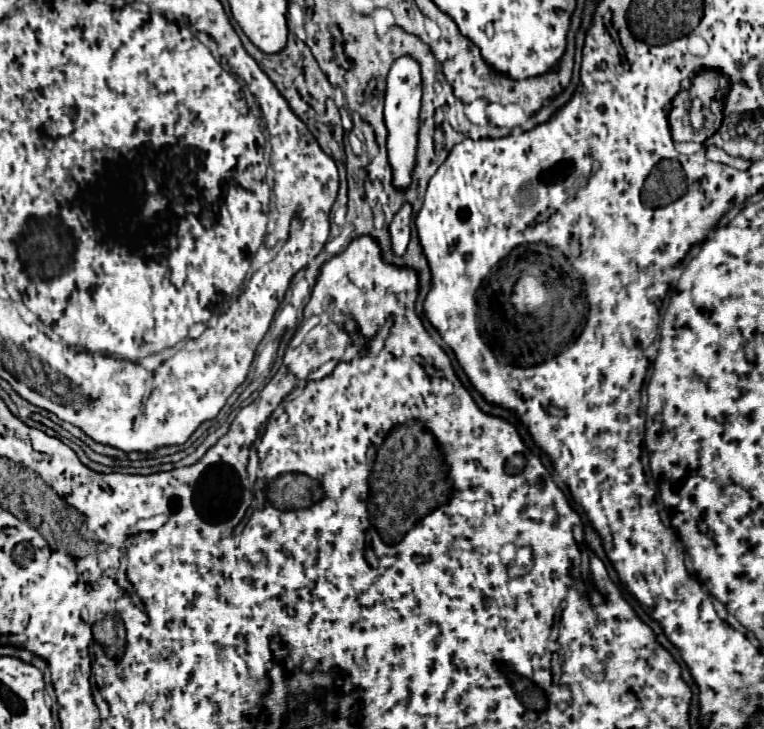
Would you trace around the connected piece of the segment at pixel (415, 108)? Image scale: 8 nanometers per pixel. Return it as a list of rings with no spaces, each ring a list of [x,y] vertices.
[[[397,58],[387,76],[385,92],[385,126],[387,126],[387,158],[393,172],[393,186],[397,190],[407,190],[411,184],[411,174],[415,168],[417,132],[419,132],[419,108],[421,108],[421,72],[419,64],[409,58]]]

